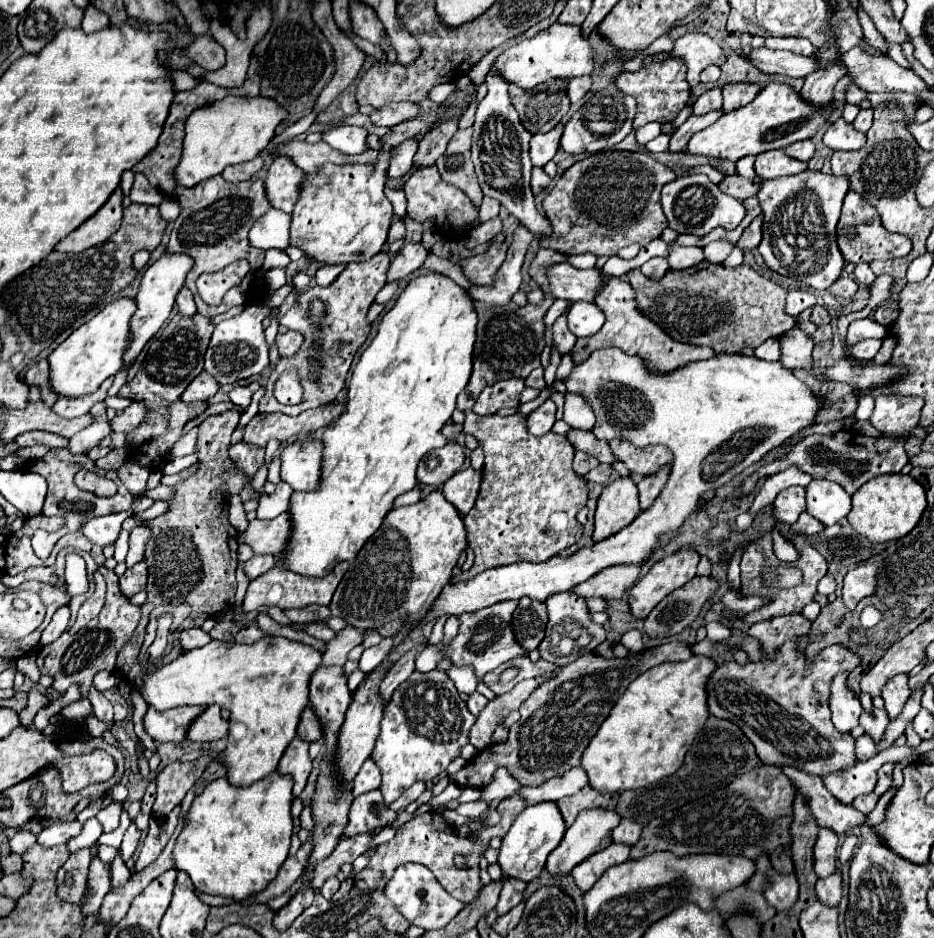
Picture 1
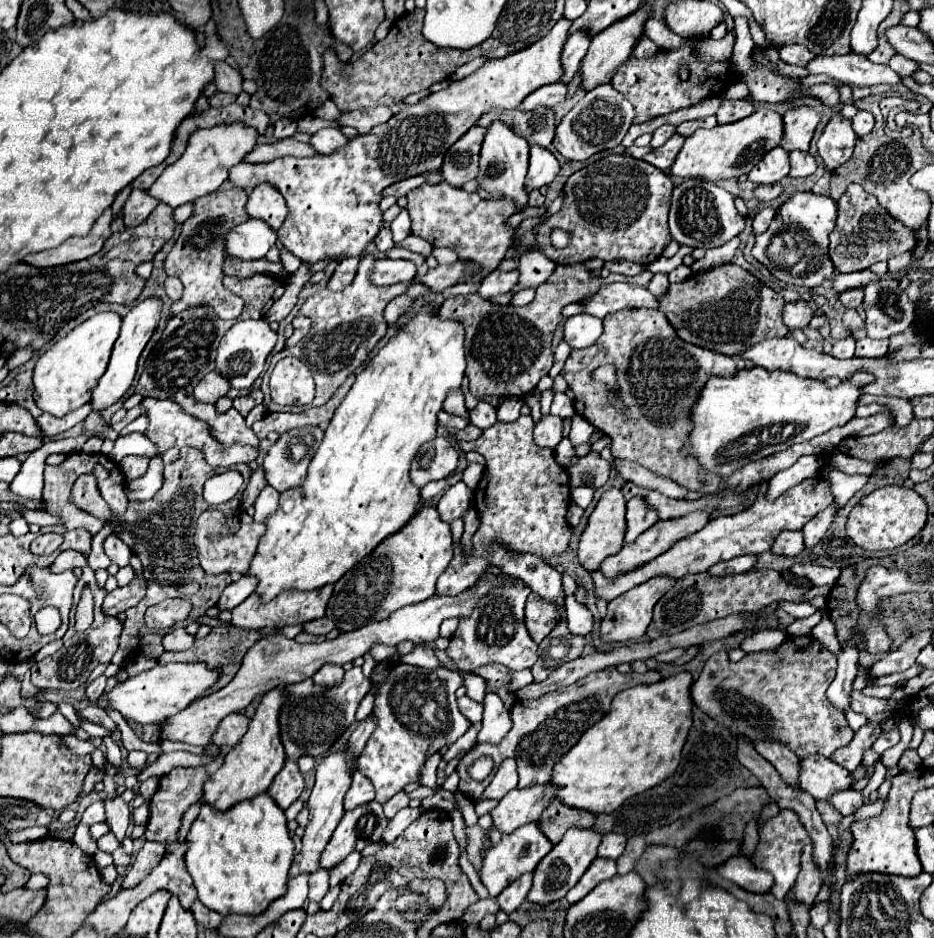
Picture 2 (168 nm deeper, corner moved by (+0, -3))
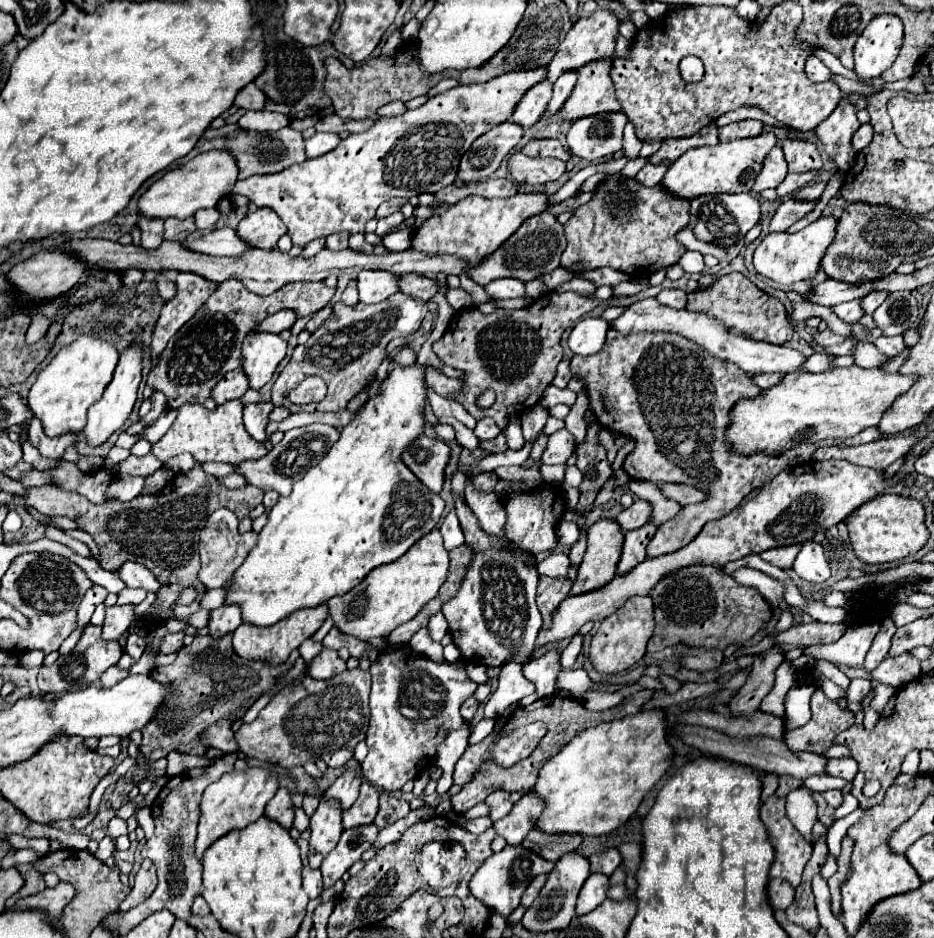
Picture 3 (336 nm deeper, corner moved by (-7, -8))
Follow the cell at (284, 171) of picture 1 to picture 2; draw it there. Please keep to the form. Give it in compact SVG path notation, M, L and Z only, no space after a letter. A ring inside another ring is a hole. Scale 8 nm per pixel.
M263 183L263 185L257 185L251 195L249 195L249 201L245 205L247 213L251 219L261 219L261 221L267 221L267 225L271 229L279 229L287 217L287 205L285 205L285 199L281 197L281 193L269 185L269 183Z

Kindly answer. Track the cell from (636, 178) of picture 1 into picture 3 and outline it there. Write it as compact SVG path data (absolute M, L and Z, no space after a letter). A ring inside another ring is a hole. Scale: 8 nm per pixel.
M620 172L608 176L604 182L600 182L592 194L592 200L582 204L572 212L572 218L564 224L564 234L568 240L568 246L562 254L560 266L570 272L584 272L584 270L596 270L602 266L610 266L614 270L620 270L630 276L648 278L660 268L672 266L680 260L684 254L684 246L676 242L676 230L684 228L688 222L690 212L690 200L678 198L664 190L662 184L656 186L644 186L636 178L624 178Z

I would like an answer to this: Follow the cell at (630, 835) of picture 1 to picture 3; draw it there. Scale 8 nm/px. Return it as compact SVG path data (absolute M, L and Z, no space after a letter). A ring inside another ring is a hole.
M608 848L604 852L598 852L594 856L590 856L590 866L592 866L592 872L602 872L602 874L612 874L622 862L622 856L616 848Z

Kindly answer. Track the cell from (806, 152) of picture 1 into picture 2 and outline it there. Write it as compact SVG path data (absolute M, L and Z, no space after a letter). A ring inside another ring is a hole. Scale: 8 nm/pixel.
M793 151L793 153L789 153L789 155L791 155L791 157L789 157L789 159L791 159L791 171L789 171L791 177L809 177L809 175L815 173L817 163L815 163L815 159L813 159L811 153Z

